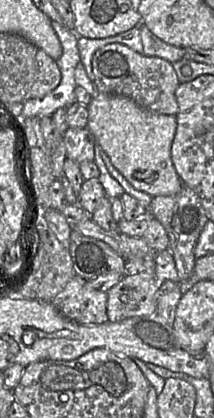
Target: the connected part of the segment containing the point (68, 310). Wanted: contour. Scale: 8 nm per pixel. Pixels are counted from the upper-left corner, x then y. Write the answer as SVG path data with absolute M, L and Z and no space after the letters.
M76 275L51 301L52 305L67 319L82 325L98 325L108 321L107 293L96 290L87 284L87 280Z

